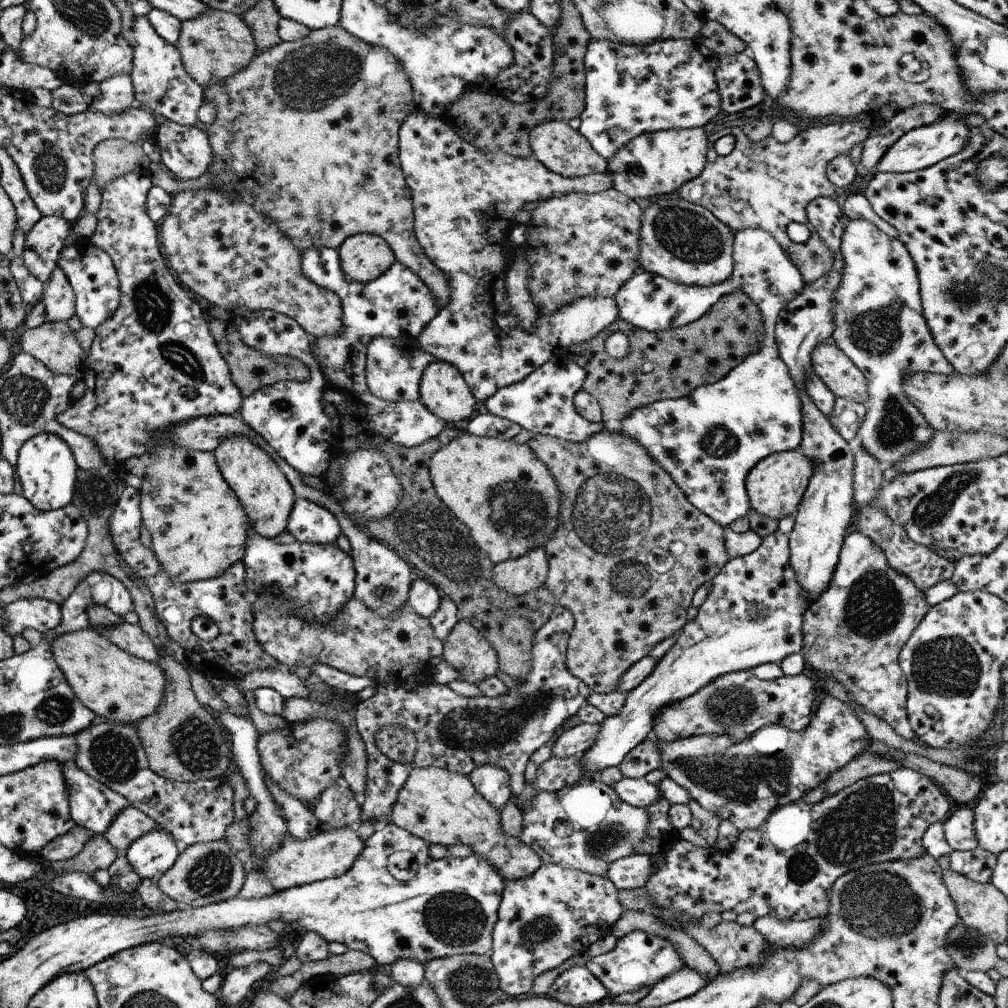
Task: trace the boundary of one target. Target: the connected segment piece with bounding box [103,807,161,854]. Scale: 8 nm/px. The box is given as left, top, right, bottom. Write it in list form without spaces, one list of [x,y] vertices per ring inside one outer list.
[[[128,807],[113,820],[112,826],[103,835],[116,850],[125,854],[141,836],[160,829],[153,817],[148,816],[141,809]]]

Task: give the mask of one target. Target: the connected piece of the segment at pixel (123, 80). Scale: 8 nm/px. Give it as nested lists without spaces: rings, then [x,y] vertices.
[[[131,75],[114,76],[110,80],[99,82],[98,86],[100,86],[101,97],[94,99],[88,110],[106,116],[116,116],[136,105]]]

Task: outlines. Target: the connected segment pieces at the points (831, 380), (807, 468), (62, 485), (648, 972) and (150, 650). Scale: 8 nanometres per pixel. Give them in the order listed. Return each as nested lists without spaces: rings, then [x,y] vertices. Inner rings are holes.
[[[831,339],[818,344],[812,352],[814,373],[835,394],[865,404],[868,384],[858,367]]]
[[[799,449],[772,454],[762,459],[745,478],[745,489],[751,508],[778,521],[784,516],[796,515],[812,474],[812,460],[804,456]]]
[[[37,434],[20,448],[17,474],[22,496],[42,511],[54,511],[72,504],[77,490],[78,463],[68,444],[56,434]]]
[[[634,931],[617,939],[613,950],[589,959],[586,966],[608,988],[608,992],[617,997],[624,993],[653,987],[664,976],[682,970],[685,963],[678,950],[667,938],[648,934],[647,932]]]
[[[122,619],[122,624],[98,630],[102,636],[108,637],[118,648],[125,649],[140,660],[157,662],[160,649],[150,640],[149,633],[140,624],[134,625]]]

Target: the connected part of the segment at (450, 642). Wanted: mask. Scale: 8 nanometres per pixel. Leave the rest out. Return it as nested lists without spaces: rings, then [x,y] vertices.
[[[461,617],[443,641],[443,661],[460,672],[457,680],[476,686],[500,672],[494,646]]]

